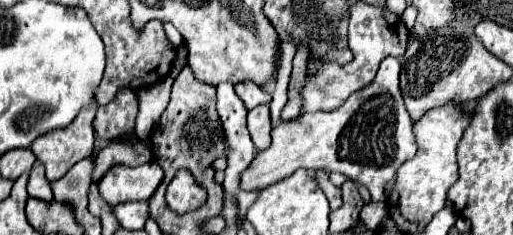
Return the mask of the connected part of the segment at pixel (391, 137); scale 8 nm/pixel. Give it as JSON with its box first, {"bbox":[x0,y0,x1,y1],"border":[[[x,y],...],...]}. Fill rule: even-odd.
{"bbox":[242,57,416,201],"border":[[[386,57],[370,85],[352,93],[334,111],[302,113],[292,121],[282,121],[272,129],[272,145],[256,153],[250,167],[242,173],[242,189],[264,189],[292,175],[296,169],[338,171],[364,185],[372,201],[388,201],[394,191],[396,169],[416,155],[412,121],[404,107],[398,87],[400,61]]]}

